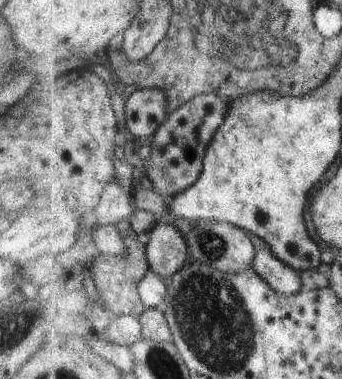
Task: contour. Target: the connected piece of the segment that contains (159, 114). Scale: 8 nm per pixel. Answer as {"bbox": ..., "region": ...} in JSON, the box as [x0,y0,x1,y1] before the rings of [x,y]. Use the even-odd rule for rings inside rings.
{"bbox":[125,88,168,141],"region":[[[140,88],[128,98],[125,110],[132,136],[145,141],[151,134],[155,135],[168,119],[168,96],[161,88]]]}

